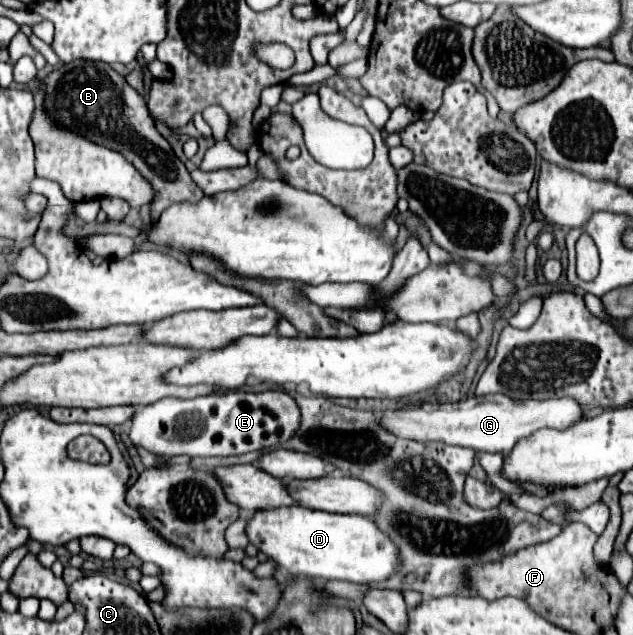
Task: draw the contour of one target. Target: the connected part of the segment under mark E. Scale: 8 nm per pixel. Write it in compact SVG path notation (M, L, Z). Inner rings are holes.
M224 390L208 396L198 396L192 400L180 400L180 398L164 398L156 404L138 408L136 416L130 424L130 440L134 446L146 448L152 454L158 456L176 456L186 454L190 458L194 456L238 456L248 452L260 452L264 448L276 448L286 444L292 436L296 436L300 428L300 408L296 400L280 390L266 390L266 392L242 392L242 390Z

